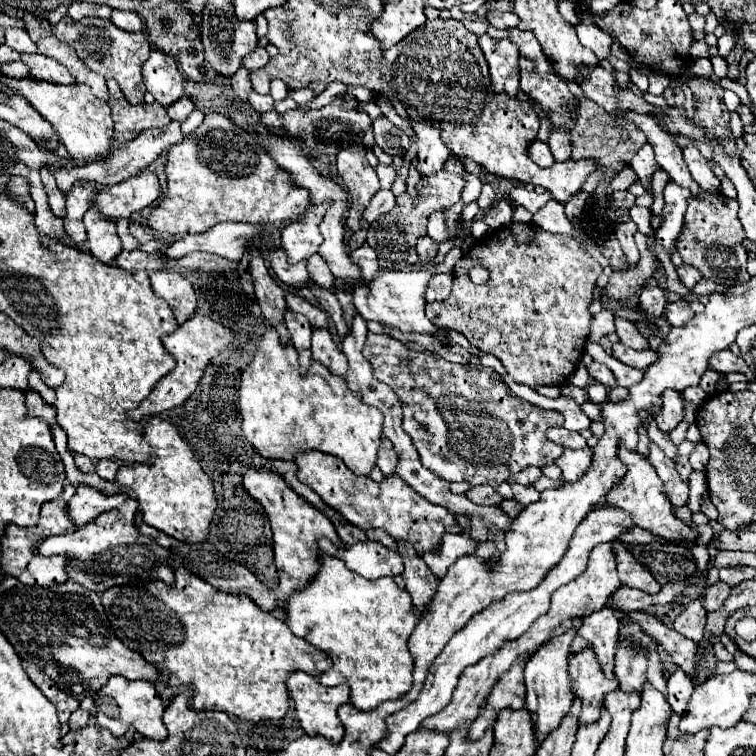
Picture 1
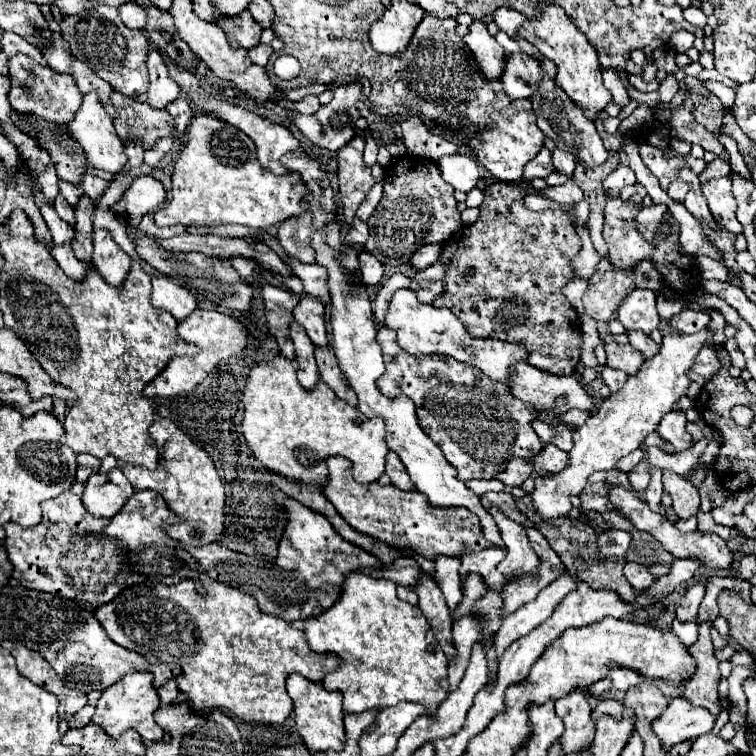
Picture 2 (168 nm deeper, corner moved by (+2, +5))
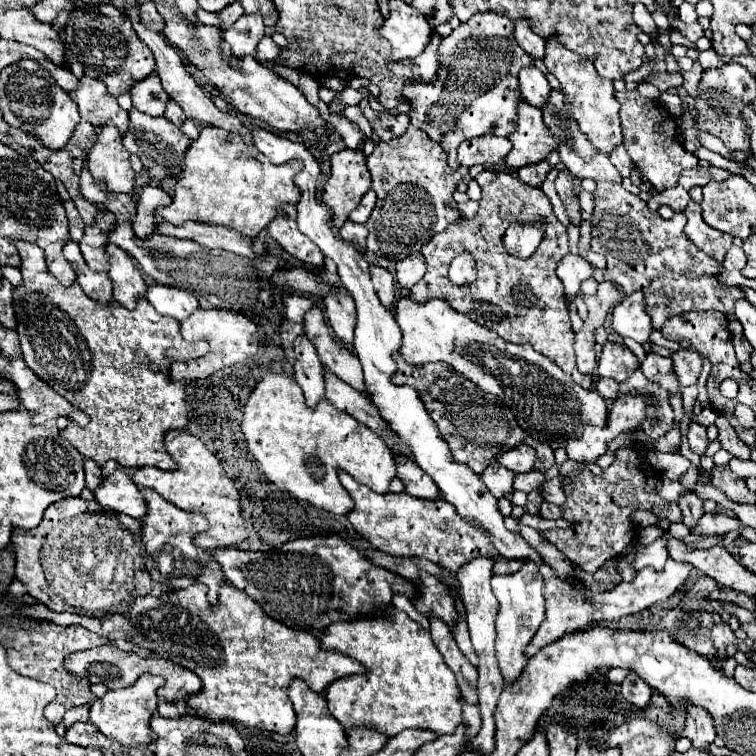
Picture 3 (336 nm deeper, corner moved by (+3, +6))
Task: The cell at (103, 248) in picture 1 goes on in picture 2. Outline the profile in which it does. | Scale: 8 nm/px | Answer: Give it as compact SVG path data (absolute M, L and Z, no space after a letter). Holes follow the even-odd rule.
M94 228L94 252L92 252L92 264L98 268L98 272L104 276L104 280L112 286L122 286L130 256L114 242L112 234L106 228Z

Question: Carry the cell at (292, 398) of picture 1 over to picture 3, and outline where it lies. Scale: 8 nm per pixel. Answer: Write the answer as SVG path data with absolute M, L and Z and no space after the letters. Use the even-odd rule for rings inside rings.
M267 373L257 383L245 405L241 429L249 451L271 483L335 515L347 515L355 509L353 499L339 483L339 469L383 495L389 493L389 483L397 475L395 459L379 435L347 417L347 413L339 413L329 401L307 407L301 387L289 375Z

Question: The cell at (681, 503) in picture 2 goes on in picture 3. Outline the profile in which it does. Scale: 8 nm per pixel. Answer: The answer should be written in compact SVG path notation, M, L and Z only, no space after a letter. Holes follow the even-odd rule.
M685 493L681 499L679 499L679 507L683 511L683 523L689 527L689 529L695 529L697 527L697 521L701 519L701 515L705 513L703 511L703 501L693 493Z

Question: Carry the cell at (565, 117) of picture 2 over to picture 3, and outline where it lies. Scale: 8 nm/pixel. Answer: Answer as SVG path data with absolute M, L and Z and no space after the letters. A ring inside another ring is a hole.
M547 103L543 107L543 117L551 133L559 139L561 163L565 163L573 175L581 179L591 177L597 181L597 189L593 191L595 209L591 217L591 249L605 255L607 277L625 295L635 291L645 295L645 311L651 317L651 327L661 329L667 317L687 311L717 309L725 315L733 315L735 301L745 299L745 293L741 287L729 287L717 281L723 269L711 255L697 249L691 241L687 241L687 237L683 237L683 213L663 219L657 211L649 211L643 199L621 187L621 175L609 157L591 149L587 137L583 137L583 133L579 133L579 129L567 121L567 113Z

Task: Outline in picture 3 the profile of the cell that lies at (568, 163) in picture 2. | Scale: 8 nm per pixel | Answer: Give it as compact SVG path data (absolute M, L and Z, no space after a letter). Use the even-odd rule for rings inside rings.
M559 173L559 177L555 179L555 187L557 187L557 195L565 205L565 211L569 215L569 221L573 225L581 225L581 213L579 213L579 199L575 193L575 185L573 185L573 177L571 173Z

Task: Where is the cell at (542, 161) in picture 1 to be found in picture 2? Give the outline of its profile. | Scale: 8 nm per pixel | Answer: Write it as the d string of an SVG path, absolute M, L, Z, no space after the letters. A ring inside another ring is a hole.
M544 146L536 154L536 158L532 158L524 166L524 180L530 180L530 178L546 178L550 172L554 172L554 166L552 166L552 158L550 158L550 150Z

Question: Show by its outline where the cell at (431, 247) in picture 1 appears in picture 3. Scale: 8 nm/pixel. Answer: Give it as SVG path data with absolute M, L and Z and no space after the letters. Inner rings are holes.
M419 251L411 253L403 261L399 261L395 267L395 279L405 289L413 287L419 279L423 279L423 273L425 273L425 261Z

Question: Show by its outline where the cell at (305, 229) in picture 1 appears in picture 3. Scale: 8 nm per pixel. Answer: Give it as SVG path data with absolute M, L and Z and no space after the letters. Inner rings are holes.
M279 205L277 215L267 225L267 235L281 245L283 251L287 251L293 259L309 263L313 267L323 267L323 253L311 239L303 233L299 233L295 225L295 205Z

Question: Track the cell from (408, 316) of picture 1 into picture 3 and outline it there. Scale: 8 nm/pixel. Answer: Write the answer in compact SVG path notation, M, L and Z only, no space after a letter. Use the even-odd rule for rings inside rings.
M409 297L399 299L395 319L403 331L401 355L405 361L409 361L411 365L425 365L429 361L447 363L451 369L455 369L457 373L463 373L463 377L479 385L481 391L499 397L513 411L519 427L527 435L535 437L537 441L543 441L547 445L569 441L569 437L577 437L583 433L585 423L595 427L601 427L607 423L609 407L599 393L595 393L593 389L583 389L581 385L573 383L549 357L537 353L529 343L517 345L517 343L503 341L495 331L479 325L477 321L471 321L469 317L463 317L461 313L455 313L441 299L427 301L427 305L415 305L415 301L411 301Z

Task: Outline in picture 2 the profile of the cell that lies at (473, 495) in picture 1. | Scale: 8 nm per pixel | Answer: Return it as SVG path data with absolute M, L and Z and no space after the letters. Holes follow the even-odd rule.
M486 492L486 494L480 496L480 502L482 502L482 506L484 506L486 510L498 508L498 510L502 510L508 518L512 518L514 522L524 524L524 526L532 526L532 522L530 522L522 512L518 512L518 508L516 508L516 504L514 504L514 498L512 498L512 494L508 494L508 492Z

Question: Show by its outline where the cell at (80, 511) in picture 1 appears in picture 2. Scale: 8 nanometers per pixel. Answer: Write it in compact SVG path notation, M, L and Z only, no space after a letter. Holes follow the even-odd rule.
M114 468L108 474L92 474L84 484L82 504L94 518L110 518L134 494L124 474Z

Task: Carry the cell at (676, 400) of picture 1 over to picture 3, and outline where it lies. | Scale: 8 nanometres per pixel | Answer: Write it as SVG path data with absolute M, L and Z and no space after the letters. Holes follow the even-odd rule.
M691 423L689 425L689 433L687 433L687 441L689 441L689 447L693 453L697 455L703 455L707 445L709 445L709 439L707 439L707 429L699 423Z

